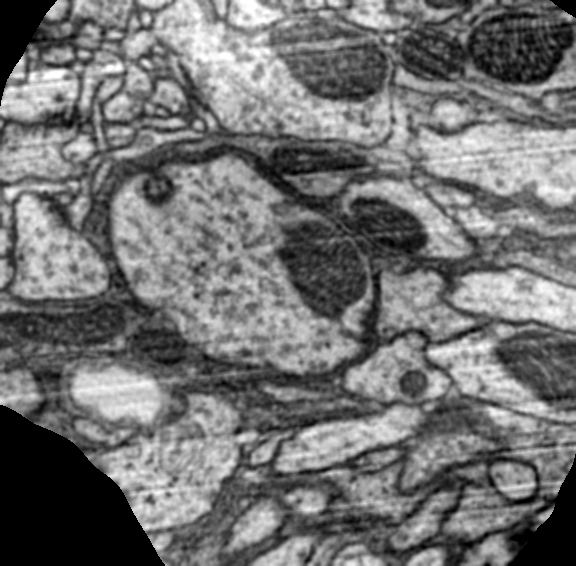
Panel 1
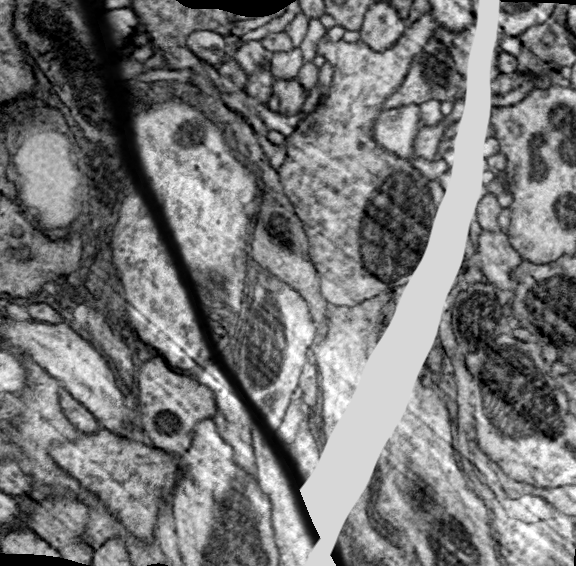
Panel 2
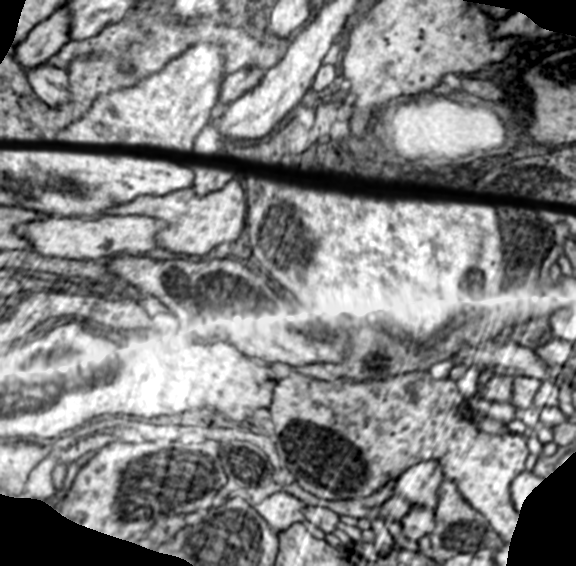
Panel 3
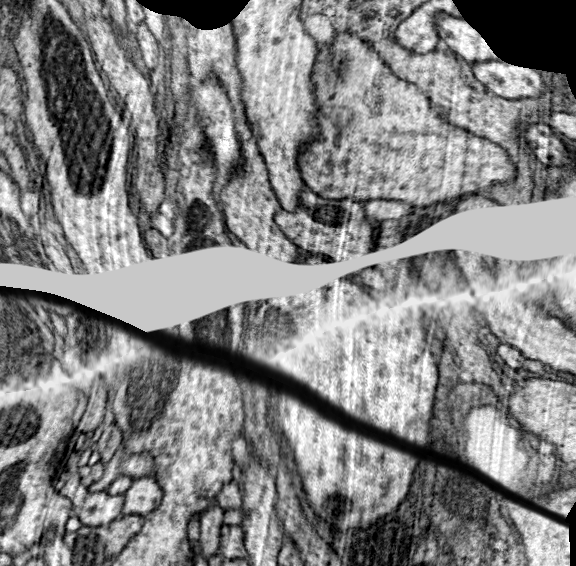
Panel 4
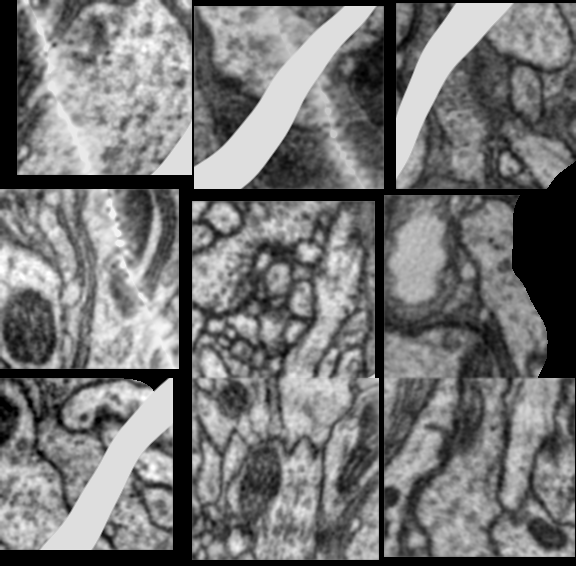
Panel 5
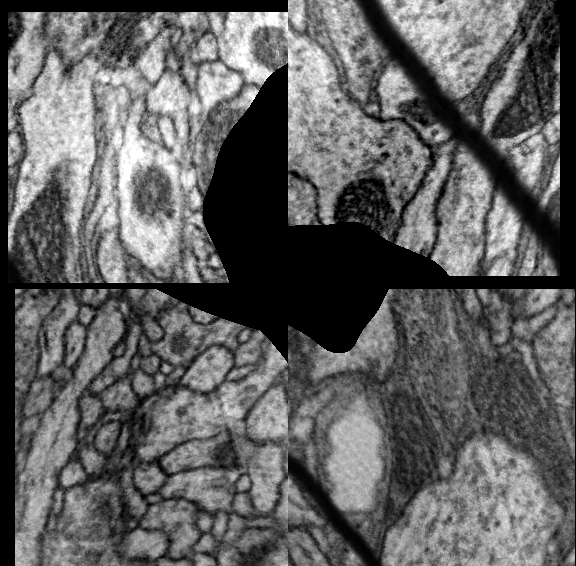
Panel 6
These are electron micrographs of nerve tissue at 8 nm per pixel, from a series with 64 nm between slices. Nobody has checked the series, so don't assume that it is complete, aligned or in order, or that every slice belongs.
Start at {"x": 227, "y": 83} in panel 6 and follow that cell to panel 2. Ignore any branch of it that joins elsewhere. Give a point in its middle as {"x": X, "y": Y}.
{"x": 496, "y": 259}

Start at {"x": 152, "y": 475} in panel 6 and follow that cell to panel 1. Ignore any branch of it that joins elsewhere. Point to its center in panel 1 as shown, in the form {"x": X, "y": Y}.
{"x": 248, "y": 13}

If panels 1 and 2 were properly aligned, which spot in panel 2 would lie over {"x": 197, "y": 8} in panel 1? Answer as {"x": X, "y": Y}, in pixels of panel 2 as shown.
{"x": 388, "y": 80}

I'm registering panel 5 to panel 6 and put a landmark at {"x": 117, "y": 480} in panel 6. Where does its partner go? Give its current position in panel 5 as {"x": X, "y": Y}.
{"x": 260, "y": 228}

